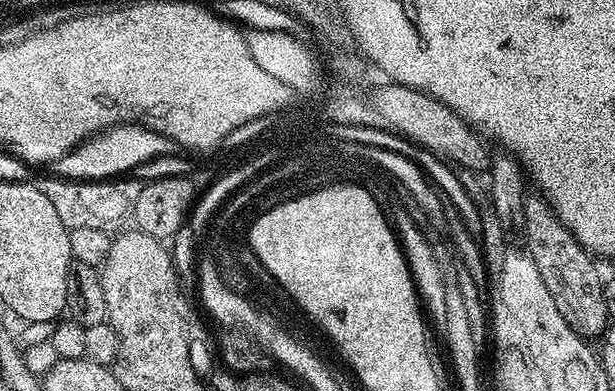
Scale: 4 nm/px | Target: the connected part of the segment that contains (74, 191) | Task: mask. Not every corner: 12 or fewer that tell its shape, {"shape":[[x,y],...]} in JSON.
{"shape":[[34,179],[68,231],[130,215],[135,180]]}

